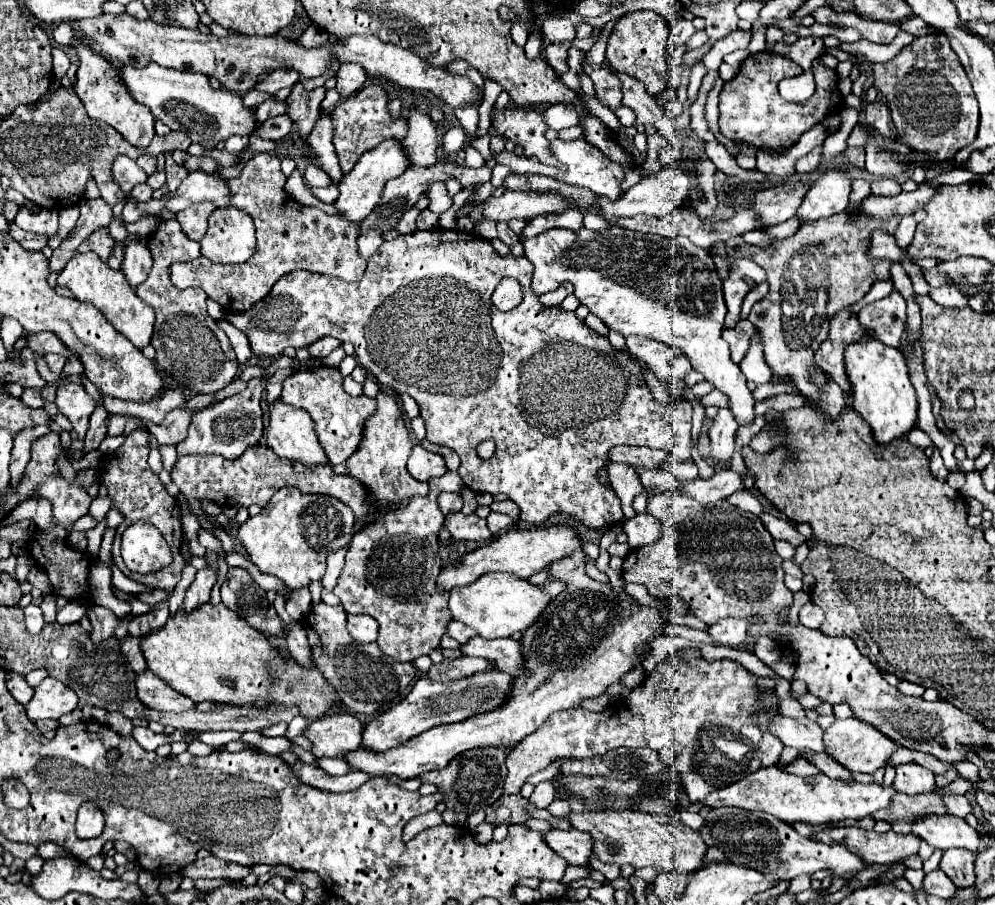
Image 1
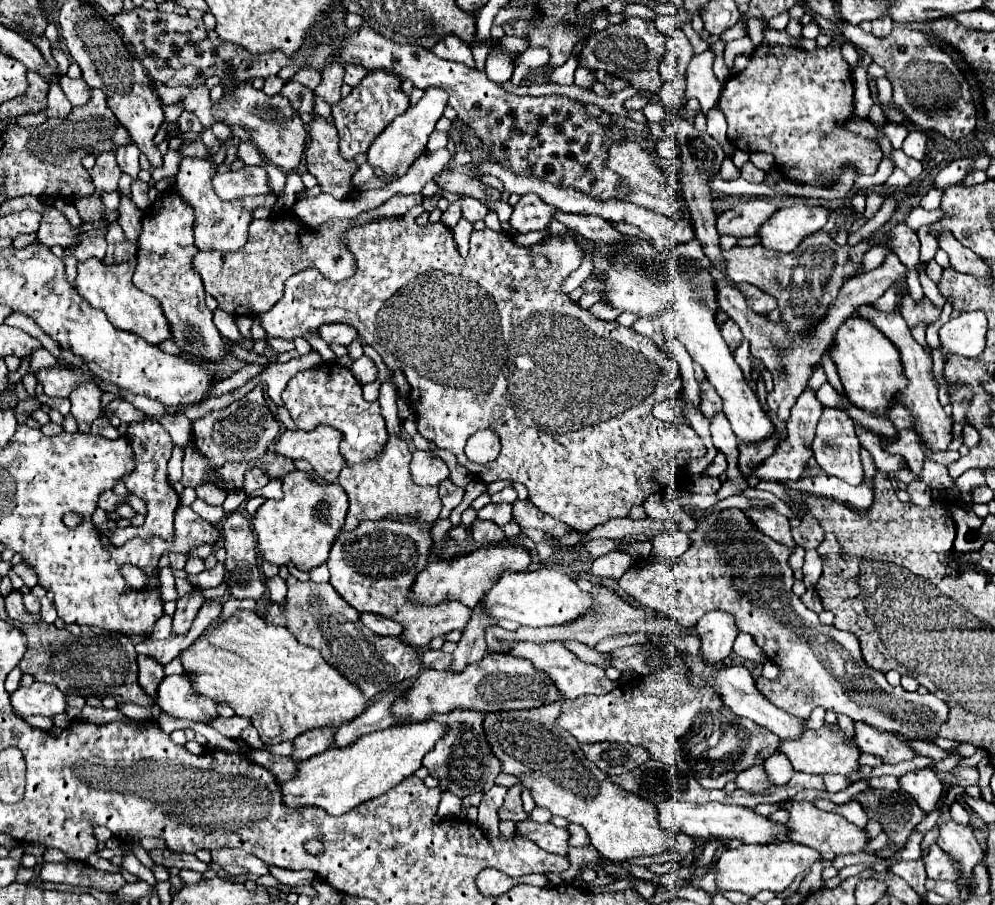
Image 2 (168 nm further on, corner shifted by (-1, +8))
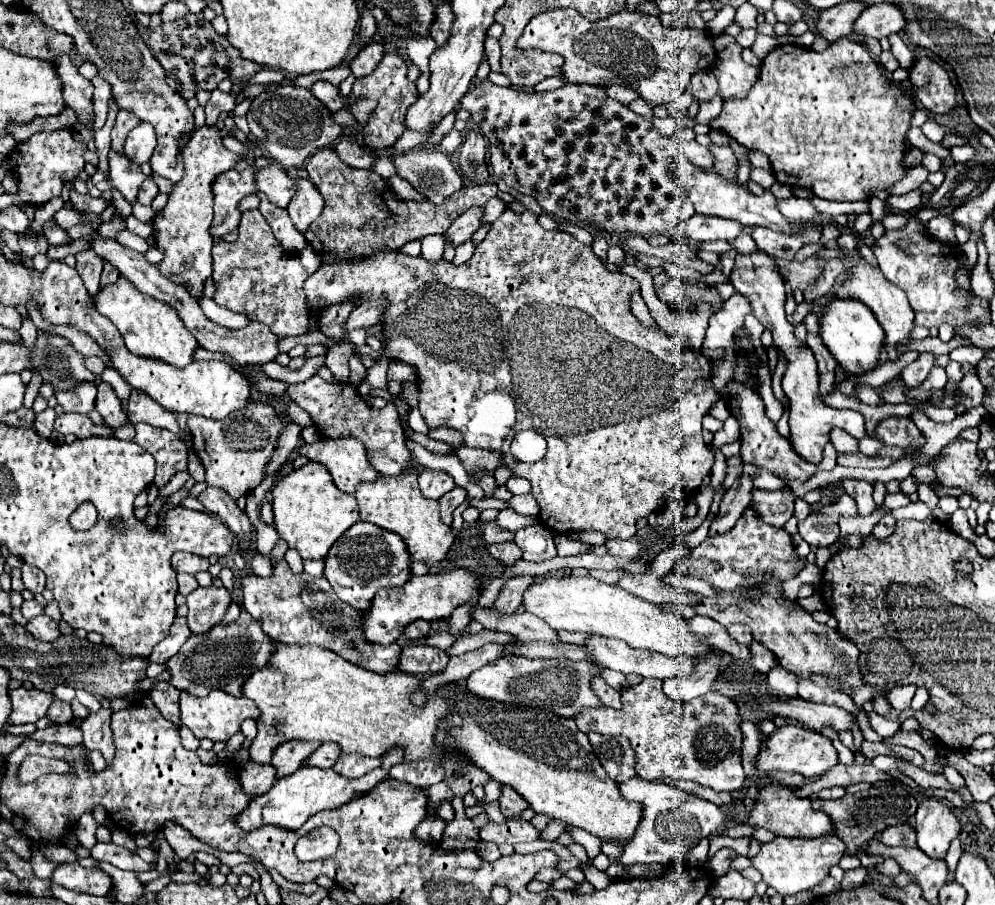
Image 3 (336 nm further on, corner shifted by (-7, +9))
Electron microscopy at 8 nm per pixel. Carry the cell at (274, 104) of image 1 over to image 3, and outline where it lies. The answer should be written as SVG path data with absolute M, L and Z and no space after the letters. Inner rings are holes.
M318 80L316 84L310 86L310 90L316 94L316 98L320 98L332 112L338 112L342 108L346 108L344 98L340 96L340 88L326 82L326 80Z

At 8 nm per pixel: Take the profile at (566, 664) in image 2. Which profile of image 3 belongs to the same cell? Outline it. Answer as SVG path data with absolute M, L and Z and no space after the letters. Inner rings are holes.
M592 678L592 690L594 690L594 694L602 700L602 704L604 706L610 706L610 708L614 708L614 710L620 710L622 708L622 700L620 700L620 692L618 690L614 690L614 688L610 688L606 682L604 682L604 678Z

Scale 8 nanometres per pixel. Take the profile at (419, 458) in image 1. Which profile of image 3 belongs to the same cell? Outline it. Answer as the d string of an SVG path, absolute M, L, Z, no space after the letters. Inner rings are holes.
M422 468L420 470L418 484L420 484L422 496L428 498L428 500L438 500L446 492L456 488L452 476L448 476L446 472L440 472L440 470L430 470L430 468Z

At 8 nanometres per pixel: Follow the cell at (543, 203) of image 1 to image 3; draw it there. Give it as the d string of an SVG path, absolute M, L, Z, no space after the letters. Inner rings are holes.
M470 208L466 210L462 216L458 216L450 228L444 232L444 240L450 242L454 248L464 244L478 228L480 228L480 220L482 220L482 214L484 214L484 208Z

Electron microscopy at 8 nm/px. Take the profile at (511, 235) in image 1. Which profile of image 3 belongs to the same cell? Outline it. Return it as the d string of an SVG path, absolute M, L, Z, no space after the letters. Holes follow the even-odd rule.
M410 150L404 154L390 154L390 158L396 166L396 174L410 182L428 202L440 204L462 188L462 178L440 150Z

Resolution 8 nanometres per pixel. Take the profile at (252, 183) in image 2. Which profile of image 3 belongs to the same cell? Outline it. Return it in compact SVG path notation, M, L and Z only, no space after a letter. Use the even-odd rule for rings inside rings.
M272 162L268 168L262 168L256 174L256 184L258 190L266 194L266 198L280 208L286 208L292 196L296 194L296 182L290 180L284 168L280 168L276 162Z

